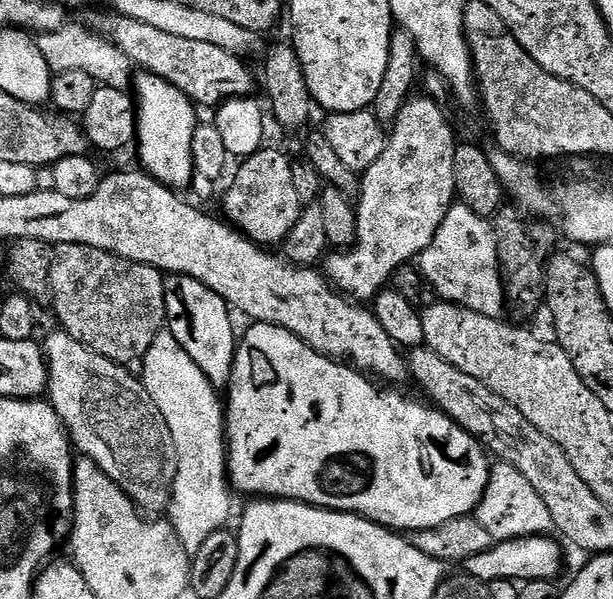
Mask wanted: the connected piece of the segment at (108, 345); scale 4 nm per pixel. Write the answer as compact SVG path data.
M83 244L55 247L50 296L61 331L96 354L130 366L148 354L166 322L166 276L158 269Z

